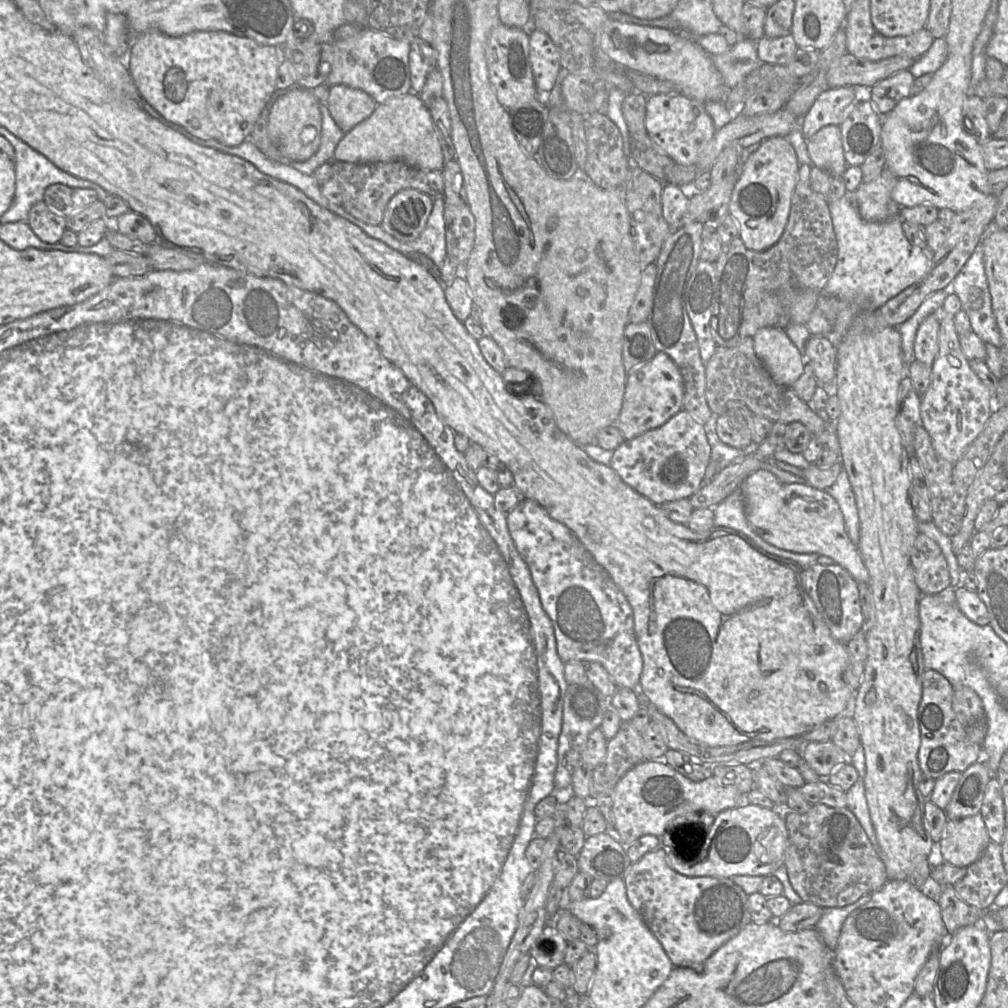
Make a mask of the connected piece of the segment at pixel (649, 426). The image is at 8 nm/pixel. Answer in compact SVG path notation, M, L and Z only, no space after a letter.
M657 352L646 364L632 370L626 379L623 404L615 423L625 440L662 426L683 409L684 383L677 365L663 352Z

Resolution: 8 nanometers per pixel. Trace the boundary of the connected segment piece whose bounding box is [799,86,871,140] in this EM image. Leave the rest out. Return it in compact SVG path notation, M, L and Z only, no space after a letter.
M841 86L823 91L799 122L803 137L808 140L827 125L839 126L859 98L870 101L870 88L868 86Z

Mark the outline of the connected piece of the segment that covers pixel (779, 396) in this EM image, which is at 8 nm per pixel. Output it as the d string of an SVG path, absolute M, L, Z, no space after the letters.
M752 337L743 338L740 343L731 348L716 346L716 350L710 360L705 364L706 387L705 396L707 404L712 411L717 415L724 412L728 401L736 400L744 403L754 415L765 417L773 422L800 422L805 425L812 434L820 434L825 430L834 430L836 432L836 423L826 423L811 409L809 404L801 400L791 387L778 385L762 362L758 359L753 345Z

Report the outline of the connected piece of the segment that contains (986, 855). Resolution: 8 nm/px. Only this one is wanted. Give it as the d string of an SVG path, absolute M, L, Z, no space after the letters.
M990 841L979 859L966 868L965 876L953 886L967 904L980 911L991 911L996 896L1006 885L1002 847Z

